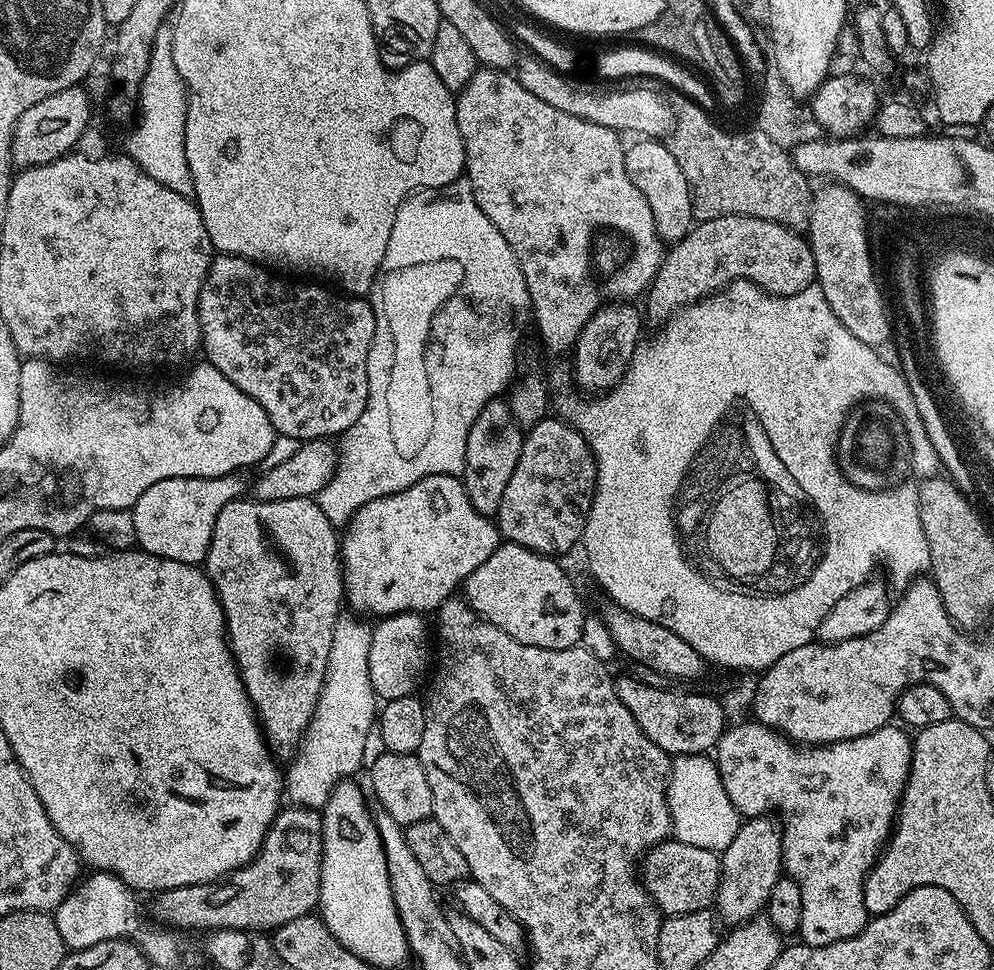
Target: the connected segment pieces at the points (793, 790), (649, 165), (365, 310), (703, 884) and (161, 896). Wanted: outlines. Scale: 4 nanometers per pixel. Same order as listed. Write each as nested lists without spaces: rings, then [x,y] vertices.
[[[759,722],[751,723],[725,727],[716,743],[714,759],[722,786],[726,786],[726,794],[730,794],[730,802],[734,802],[741,817],[769,814],[778,817],[782,825],[782,868],[798,882],[798,890],[802,892],[802,922],[798,932],[804,935],[803,943],[830,946],[830,942],[854,938],[870,919],[864,901],[864,880],[894,827],[900,796],[908,781],[913,737],[903,727],[889,722],[862,738],[801,746],[783,732],[775,732]]]
[[[640,138],[636,144],[628,144],[624,150],[624,165],[626,174],[638,190],[642,190],[642,198],[650,206],[650,214],[654,214],[654,226],[660,239],[665,242],[675,242],[688,235],[694,224],[694,205],[692,189],[686,182],[686,174],[682,174],[682,166],[668,149],[667,143],[656,138]]]
[[[216,254],[212,257],[212,265],[204,279],[204,285],[198,298],[198,314],[200,318],[200,337],[202,339],[202,352],[207,363],[213,364],[242,394],[250,394],[262,410],[270,418],[270,422],[276,427],[277,433],[288,436],[297,442],[306,440],[322,440],[325,438],[339,438],[362,418],[362,410],[366,410],[366,398],[368,397],[368,359],[370,358],[370,346],[374,342],[374,330],[376,329],[376,315],[371,303],[367,299],[341,294],[339,291],[331,292],[328,288],[319,288],[316,284],[291,284],[288,280],[279,280],[271,276],[265,265],[258,264],[254,260],[247,260],[241,256],[225,256]]]
[[[675,838],[664,840],[642,857],[644,889],[665,917],[709,911],[720,885],[720,857],[721,853],[702,850],[702,846],[690,846]]]
[[[281,807],[270,830],[260,847],[260,853],[250,863],[236,872],[230,872],[219,882],[178,886],[164,892],[155,893],[152,916],[157,925],[167,926],[187,934],[193,928],[201,934],[209,934],[220,928],[256,934],[281,928],[294,918],[302,918],[317,911],[320,903],[320,883],[322,882],[322,862],[324,861],[324,837],[320,835],[321,813],[314,808]]]

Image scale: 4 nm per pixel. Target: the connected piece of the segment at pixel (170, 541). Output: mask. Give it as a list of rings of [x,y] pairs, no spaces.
[[[233,474],[218,478],[166,478],[162,482],[154,482],[154,486],[150,486],[150,490],[146,490],[146,494],[142,494],[142,498],[138,498],[138,502],[130,509],[134,518],[137,545],[145,552],[170,558],[174,562],[203,565],[208,556],[210,538],[214,534],[214,522],[218,522],[222,506],[245,495],[246,484],[244,488],[240,478],[239,475]]]

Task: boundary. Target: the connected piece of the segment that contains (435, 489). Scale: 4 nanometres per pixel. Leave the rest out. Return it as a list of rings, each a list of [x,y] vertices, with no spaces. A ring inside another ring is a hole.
[[[427,476],[393,496],[366,502],[348,521],[340,542],[347,603],[353,604],[357,613],[375,618],[393,616],[399,612],[435,613],[455,593],[452,591],[455,588],[457,591],[468,576],[474,574],[486,558],[490,558],[501,542],[500,529],[495,523],[474,510],[460,476]]]

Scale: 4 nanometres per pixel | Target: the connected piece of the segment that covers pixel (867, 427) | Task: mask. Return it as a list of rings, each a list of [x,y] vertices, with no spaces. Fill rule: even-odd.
[[[865,400],[853,407],[845,418],[844,431],[836,445],[836,458],[841,472],[854,486],[867,488],[870,492],[883,492],[901,483],[900,472],[908,468],[910,445],[902,438],[902,424],[893,410],[892,405],[882,400]]]

